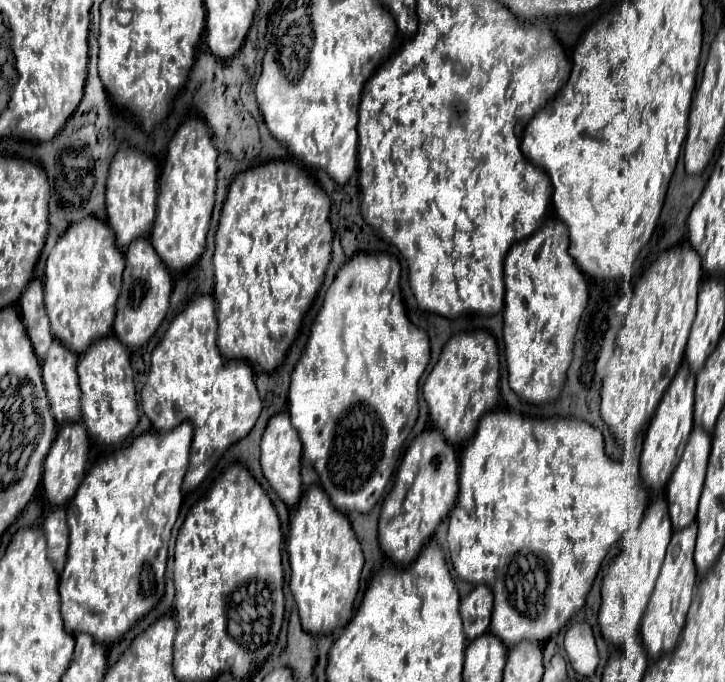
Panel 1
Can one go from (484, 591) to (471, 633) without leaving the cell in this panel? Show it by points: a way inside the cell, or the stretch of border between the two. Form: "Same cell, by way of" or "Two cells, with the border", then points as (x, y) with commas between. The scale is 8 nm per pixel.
Same cell, by way of (470, 600), (466, 619), (469, 631)

